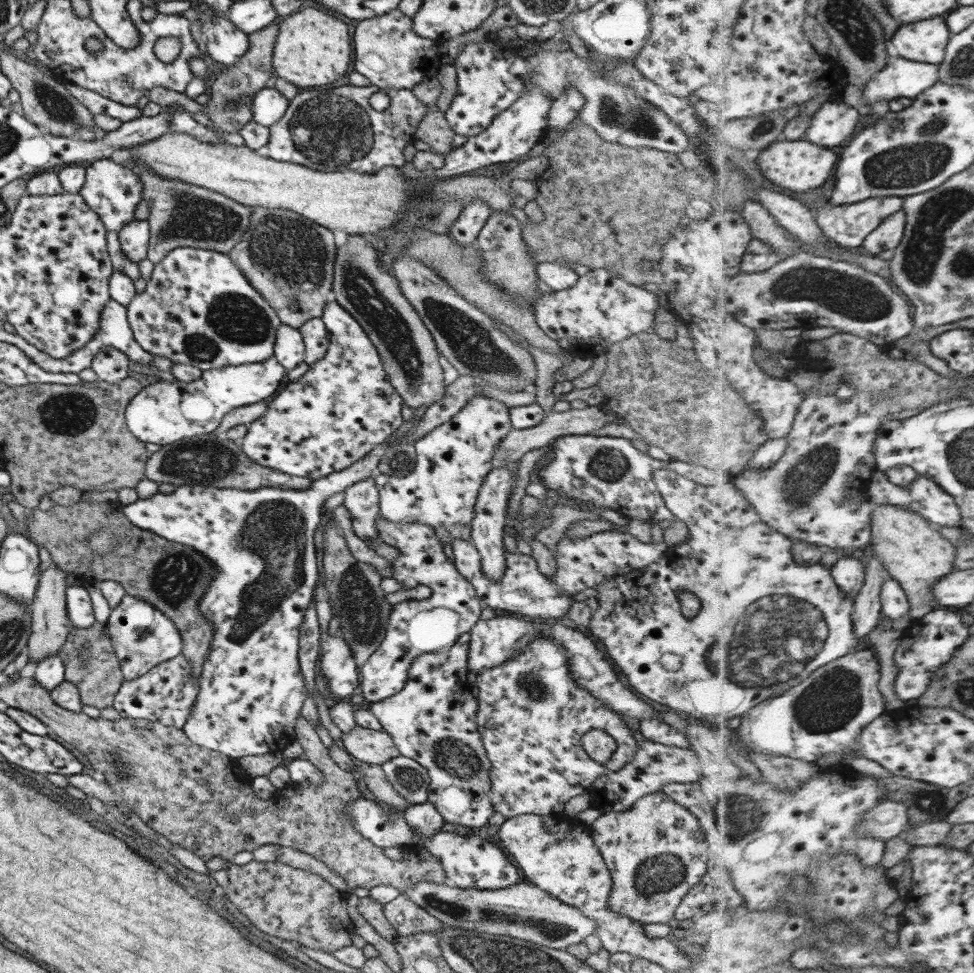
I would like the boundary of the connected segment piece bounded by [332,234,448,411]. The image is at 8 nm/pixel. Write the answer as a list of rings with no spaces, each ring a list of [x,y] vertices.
[[[348,235],[346,242],[337,246],[332,285],[334,300],[362,326],[403,402],[413,411],[426,408],[444,396],[448,384],[434,337],[402,294],[398,279],[380,267],[378,252],[362,235]]]

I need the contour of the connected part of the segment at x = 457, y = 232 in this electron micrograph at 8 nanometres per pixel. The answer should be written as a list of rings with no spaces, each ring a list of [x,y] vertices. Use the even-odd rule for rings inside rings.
[[[479,199],[471,200],[449,228],[449,237],[461,246],[473,244],[491,214],[489,204]]]

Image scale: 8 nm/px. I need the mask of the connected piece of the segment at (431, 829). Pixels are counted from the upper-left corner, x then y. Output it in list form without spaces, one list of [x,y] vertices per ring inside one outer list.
[[[430,802],[411,805],[402,815],[421,838],[431,838],[443,830],[445,820]]]

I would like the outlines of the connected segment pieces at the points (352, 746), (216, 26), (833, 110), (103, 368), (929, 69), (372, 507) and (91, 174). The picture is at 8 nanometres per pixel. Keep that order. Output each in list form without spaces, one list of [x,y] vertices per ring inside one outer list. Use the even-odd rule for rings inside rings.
[[[356,725],[349,733],[343,733],[341,740],[346,754],[350,754],[357,762],[381,765],[399,755],[392,737],[384,730]]]
[[[208,9],[199,12],[207,55],[226,66],[238,64],[248,51],[249,36],[238,30],[226,17],[214,16]]]
[[[830,100],[814,115],[813,125],[805,138],[822,146],[845,146],[855,137],[854,131],[863,126],[861,113],[844,102]]]
[[[106,347],[93,358],[91,368],[95,370],[100,381],[117,383],[128,377],[129,358],[121,350]]]
[[[902,56],[890,58],[884,71],[863,88],[863,99],[870,105],[880,100],[891,102],[896,98],[916,100],[941,80],[942,65],[915,62]]]
[[[370,477],[355,482],[345,490],[343,505],[352,518],[352,530],[362,541],[378,538],[378,527],[374,521],[379,517],[379,492],[375,479]]]
[[[110,158],[98,159],[86,167],[86,181],[80,193],[82,199],[101,218],[106,230],[121,232],[127,222],[135,219],[134,210],[143,200],[140,178],[130,167],[114,163]]]

